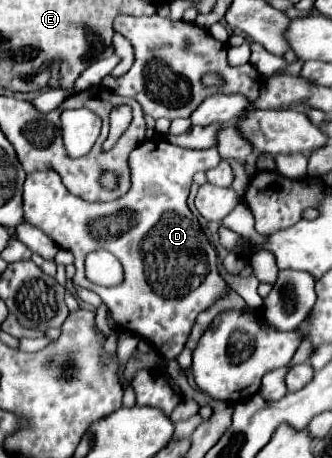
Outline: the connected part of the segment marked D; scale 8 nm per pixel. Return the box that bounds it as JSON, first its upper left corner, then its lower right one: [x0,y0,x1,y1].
[23,139,225,361]

